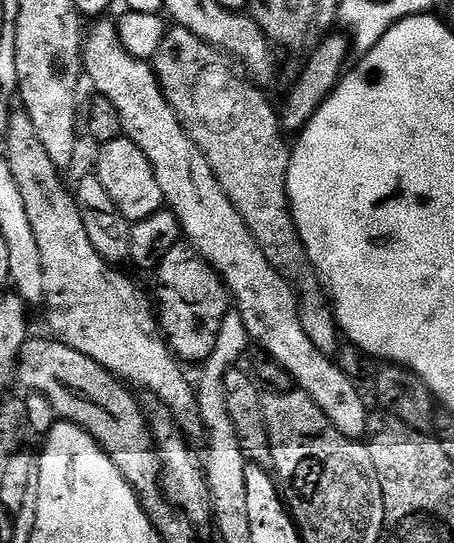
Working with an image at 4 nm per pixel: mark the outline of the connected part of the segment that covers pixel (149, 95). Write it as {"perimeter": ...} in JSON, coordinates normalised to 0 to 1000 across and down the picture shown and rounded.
{"perimeter":[[[229,31],[205,42],[211,44],[205,46],[203,59],[196,64],[192,59],[181,79],[183,136],[192,151],[194,145],[203,151],[200,166],[209,173],[233,179],[233,186],[242,186],[260,204],[267,243],[286,260],[295,260],[295,267],[304,267],[304,274],[322,282],[322,297],[339,304],[339,326],[348,333],[348,343],[357,346],[357,363],[368,387],[388,394],[403,438],[493,516],[493,527],[515,552],[518,578],[529,580],[542,599],[548,626],[564,630],[566,624],[581,637],[579,652],[617,672],[639,691],[645,707],[687,733],[692,746],[700,746],[700,753],[718,761],[718,768],[731,777],[736,790],[744,790],[744,797],[773,808],[800,810],[811,799],[815,751],[802,744],[782,702],[738,669],[742,665],[738,659],[692,643],[692,628],[674,621],[661,597],[661,571],[652,567],[650,540],[639,532],[634,519],[608,501],[604,488],[586,481],[586,466],[568,459],[542,407],[533,407],[524,385],[515,385],[507,363],[498,363],[489,341],[480,341],[454,289],[436,274],[432,262],[410,245],[394,215],[366,186],[333,114],[295,105],[273,88],[258,44],[249,37],[244,42],[238,31]]]}

